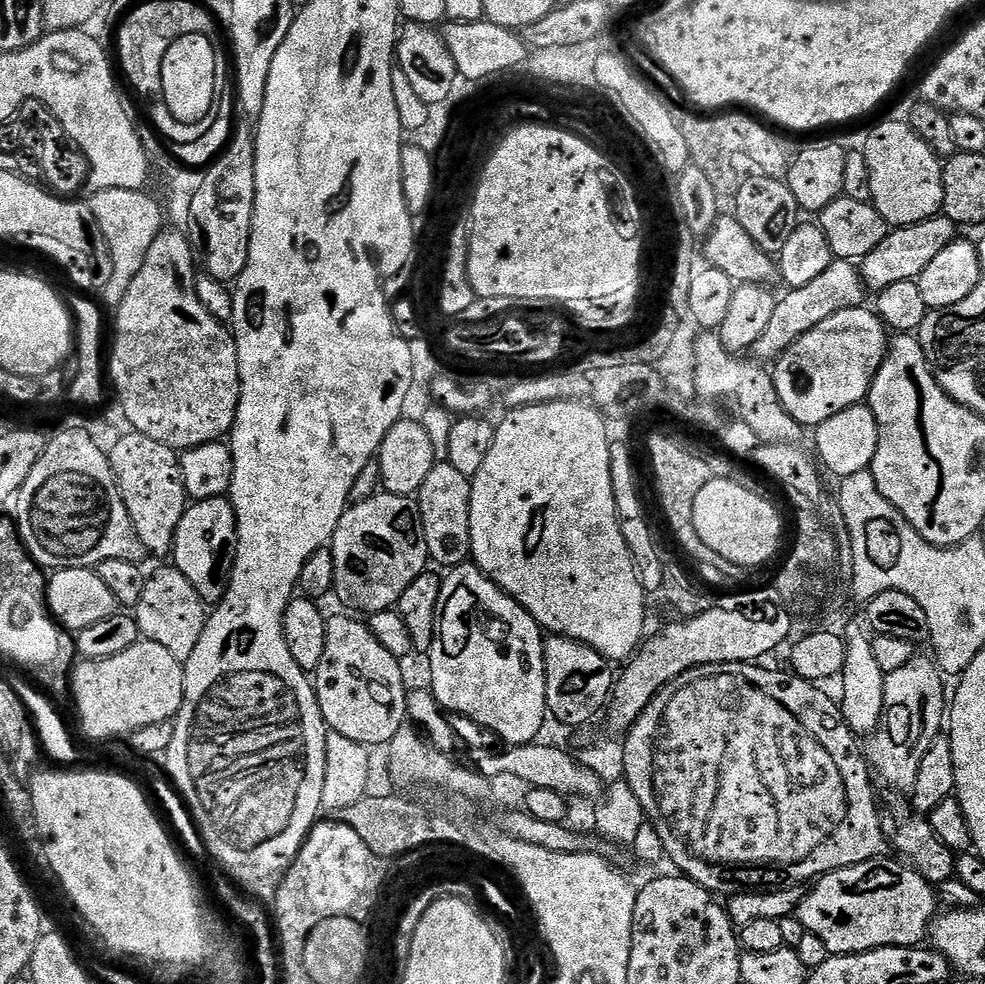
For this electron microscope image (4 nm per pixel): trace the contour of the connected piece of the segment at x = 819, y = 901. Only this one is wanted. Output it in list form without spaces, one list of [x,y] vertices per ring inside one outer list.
[[[880,859],[826,873],[800,903],[798,917],[805,933],[819,938],[829,954],[849,956],[886,946],[915,948],[925,943],[938,916],[937,889],[899,859]]]

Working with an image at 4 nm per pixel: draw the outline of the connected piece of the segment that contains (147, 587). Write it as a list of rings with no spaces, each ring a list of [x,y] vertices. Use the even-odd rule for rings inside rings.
[[[175,566],[167,567],[158,569],[153,576],[151,573],[145,579],[142,599],[134,609],[134,615],[143,639],[158,642],[158,646],[164,647],[173,658],[183,662],[190,658],[190,654],[194,654],[194,646],[198,646],[202,638],[206,605],[200,599],[198,590],[190,586],[186,574],[182,574]]]

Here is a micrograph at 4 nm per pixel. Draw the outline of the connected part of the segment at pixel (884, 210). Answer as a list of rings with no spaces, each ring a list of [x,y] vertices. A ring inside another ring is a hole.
[[[903,119],[880,124],[862,145],[870,166],[870,203],[890,226],[905,228],[937,215],[944,206],[944,170],[936,156]]]

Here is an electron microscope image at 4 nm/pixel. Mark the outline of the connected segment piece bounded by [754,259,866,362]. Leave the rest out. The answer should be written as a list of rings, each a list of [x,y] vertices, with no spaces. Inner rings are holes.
[[[833,259],[832,264],[826,266],[825,272],[818,274],[818,278],[813,278],[807,286],[794,288],[785,293],[784,297],[781,295],[777,299],[774,315],[771,316],[770,323],[766,325],[766,334],[762,334],[762,338],[758,338],[754,349],[757,361],[775,362],[779,360],[783,352],[790,350],[790,346],[794,346],[794,342],[798,342],[798,338],[802,338],[802,334],[814,330],[814,326],[818,326],[818,322],[826,322],[826,318],[830,318],[830,314],[838,314],[838,310],[861,307],[865,303],[866,289],[859,267],[853,261]]]

